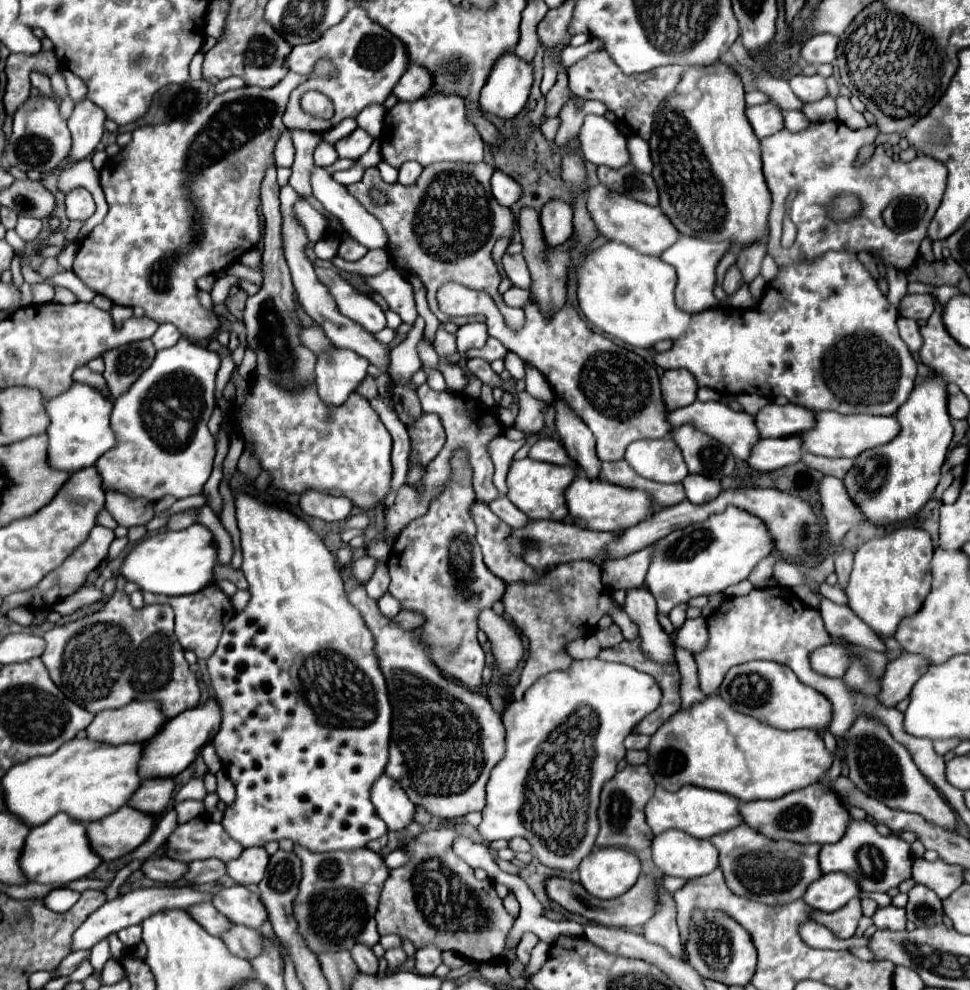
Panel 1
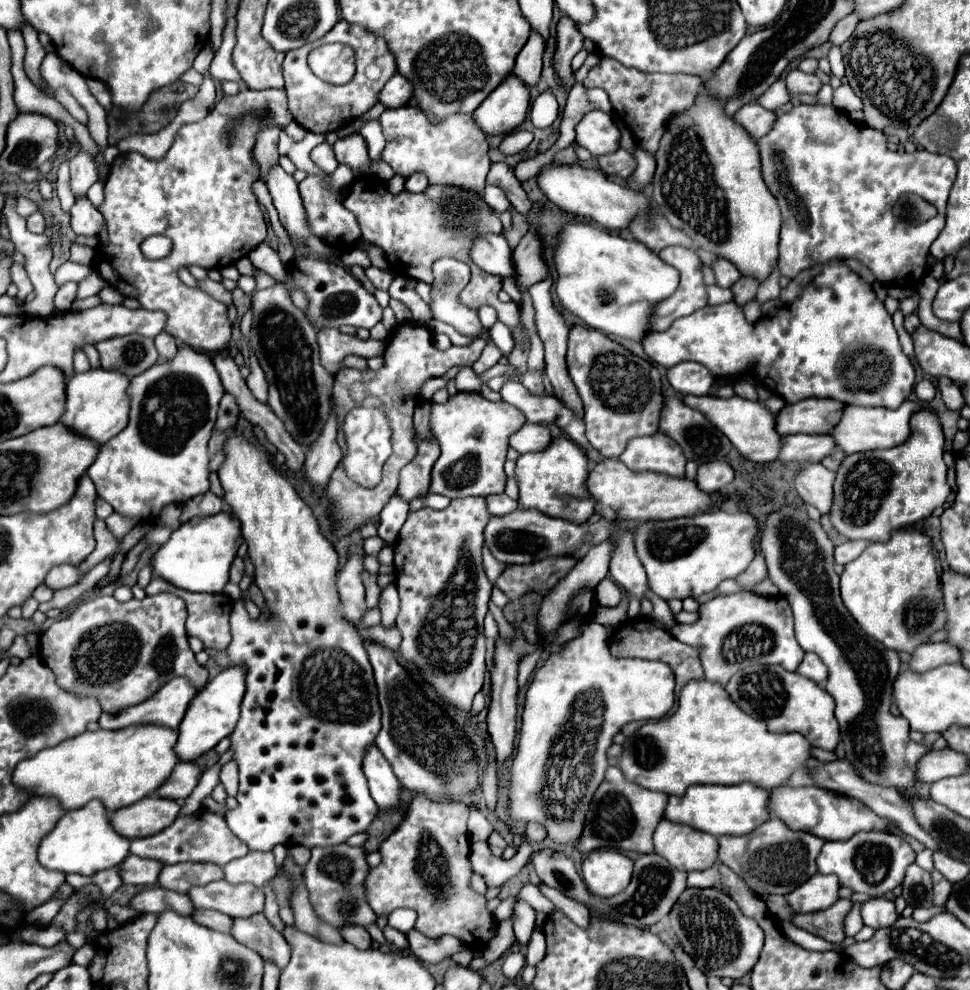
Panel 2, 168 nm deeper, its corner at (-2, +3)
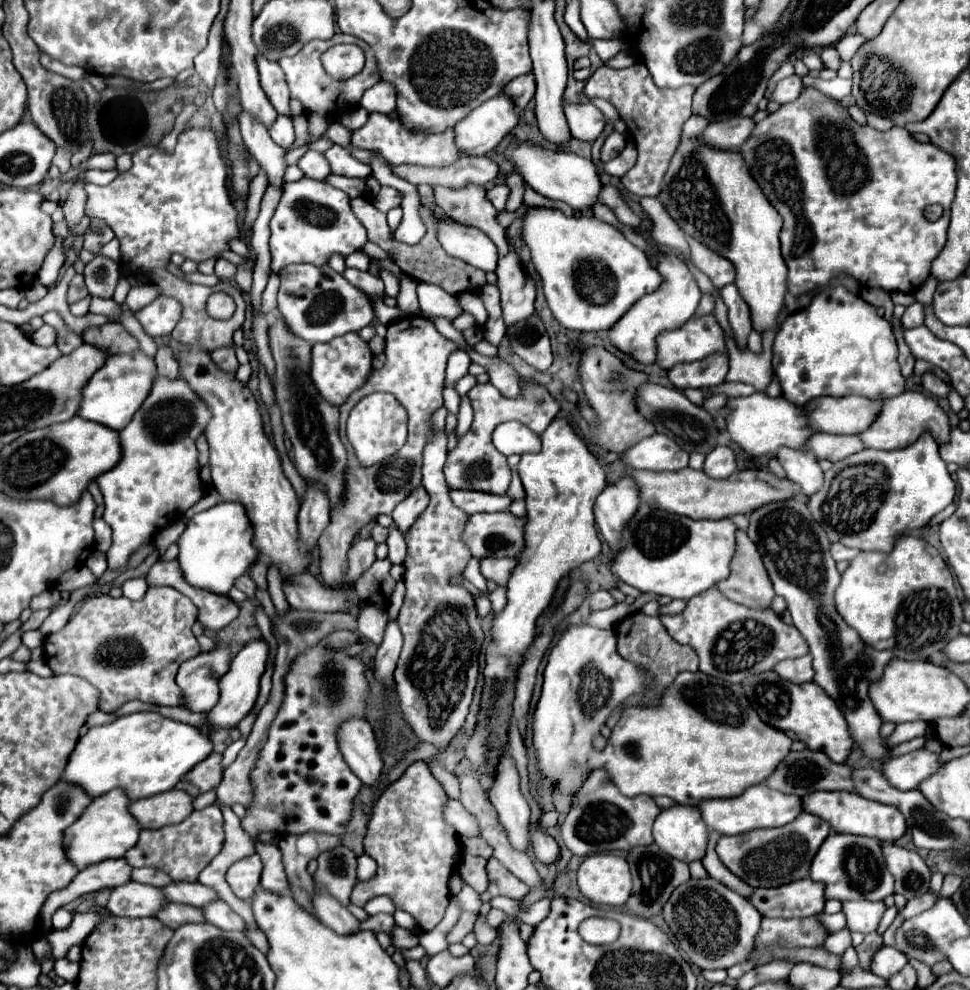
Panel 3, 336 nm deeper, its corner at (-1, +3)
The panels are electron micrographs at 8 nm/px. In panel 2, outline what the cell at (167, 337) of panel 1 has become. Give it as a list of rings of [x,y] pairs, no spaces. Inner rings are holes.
[[[162,331],[162,333],[158,333],[156,335],[156,349],[158,349],[158,355],[162,357],[162,359],[172,359],[174,357],[174,353],[176,353],[176,339],[170,335],[170,333],[166,333],[166,331]]]

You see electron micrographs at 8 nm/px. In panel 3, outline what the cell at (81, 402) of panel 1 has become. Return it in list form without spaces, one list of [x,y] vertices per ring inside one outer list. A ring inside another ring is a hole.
[[[141,349],[139,353],[119,353],[119,357],[109,357],[107,363],[85,385],[79,417],[101,423],[115,431],[125,429],[139,405],[143,405],[143,401],[147,399],[155,375],[155,359],[145,355]]]

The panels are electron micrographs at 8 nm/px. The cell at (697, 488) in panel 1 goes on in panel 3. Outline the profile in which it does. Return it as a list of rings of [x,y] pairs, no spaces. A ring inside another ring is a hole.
[[[717,445],[705,459],[703,471],[713,479],[727,479],[737,469],[737,459],[733,449],[725,445]]]

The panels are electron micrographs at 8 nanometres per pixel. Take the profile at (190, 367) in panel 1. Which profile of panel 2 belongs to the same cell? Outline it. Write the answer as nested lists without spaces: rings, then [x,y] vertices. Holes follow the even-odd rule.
[[[180,345],[172,361],[158,361],[138,377],[130,379],[128,397],[130,397],[130,421],[128,427],[106,445],[102,445],[96,461],[88,467],[88,477],[94,481],[98,495],[114,507],[116,513],[126,517],[138,517],[142,521],[154,521],[164,505],[184,501],[206,493],[210,489],[210,453],[208,441],[210,431],[216,423],[218,403],[224,395],[212,357],[200,353],[188,345]]]

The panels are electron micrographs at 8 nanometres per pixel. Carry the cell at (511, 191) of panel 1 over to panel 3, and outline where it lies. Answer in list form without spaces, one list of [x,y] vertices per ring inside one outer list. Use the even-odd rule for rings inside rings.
[[[505,183],[503,185],[495,185],[491,191],[487,191],[487,199],[493,203],[493,207],[497,211],[503,211],[505,209],[507,195],[509,195],[509,187]]]

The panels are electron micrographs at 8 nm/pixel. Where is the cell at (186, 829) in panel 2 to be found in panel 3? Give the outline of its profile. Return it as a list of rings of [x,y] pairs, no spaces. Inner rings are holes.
[[[209,805],[203,811],[193,811],[185,821],[161,829],[143,829],[139,843],[125,853],[131,867],[155,867],[165,871],[173,881],[197,881],[199,873],[211,863],[223,847],[223,815],[219,805]]]

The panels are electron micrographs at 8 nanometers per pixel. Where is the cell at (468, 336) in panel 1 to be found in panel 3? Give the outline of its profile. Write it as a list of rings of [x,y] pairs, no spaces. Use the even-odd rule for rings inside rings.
[[[421,281],[417,287],[417,297],[419,297],[419,307],[425,315],[441,315],[455,319],[461,313],[457,297],[449,295],[439,285],[427,285]]]

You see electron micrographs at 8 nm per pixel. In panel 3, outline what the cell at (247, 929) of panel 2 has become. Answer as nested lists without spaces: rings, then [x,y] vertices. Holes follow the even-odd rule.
[[[223,899],[211,901],[211,905],[205,905],[201,909],[207,923],[217,925],[223,931],[245,931],[245,921],[235,911],[231,911]]]

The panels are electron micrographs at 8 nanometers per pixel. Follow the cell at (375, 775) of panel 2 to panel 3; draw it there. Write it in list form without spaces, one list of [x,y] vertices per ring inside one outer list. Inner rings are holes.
[[[351,717],[337,729],[337,743],[349,769],[367,785],[379,779],[383,761],[377,749],[371,725],[365,719]]]

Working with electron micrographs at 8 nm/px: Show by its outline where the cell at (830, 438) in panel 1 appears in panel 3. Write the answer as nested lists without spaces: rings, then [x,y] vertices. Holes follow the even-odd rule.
[[[905,391],[899,397],[891,397],[883,403],[883,409],[877,417],[877,421],[865,431],[861,433],[861,441],[871,447],[871,449],[903,449],[909,447],[911,443],[915,443],[919,439],[921,433],[931,433],[933,439],[941,445],[947,443],[949,433],[951,433],[951,425],[949,425],[949,417],[947,413],[937,405],[937,401],[933,401],[931,397],[925,397],[923,393],[917,391]]]

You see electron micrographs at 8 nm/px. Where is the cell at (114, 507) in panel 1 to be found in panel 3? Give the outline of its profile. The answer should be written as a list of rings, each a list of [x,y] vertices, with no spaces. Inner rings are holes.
[[[95,519],[93,523],[95,527],[95,541],[97,541],[97,549],[99,551],[107,551],[111,547],[111,527],[103,521],[103,519]]]

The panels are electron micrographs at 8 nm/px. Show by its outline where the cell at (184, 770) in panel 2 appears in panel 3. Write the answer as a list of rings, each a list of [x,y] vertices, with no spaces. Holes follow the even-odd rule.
[[[211,753],[207,757],[207,761],[201,761],[199,765],[195,765],[195,769],[191,769],[185,779],[189,779],[193,785],[197,785],[201,791],[211,791],[217,789],[217,785],[223,779],[223,767],[221,767],[221,753]]]

